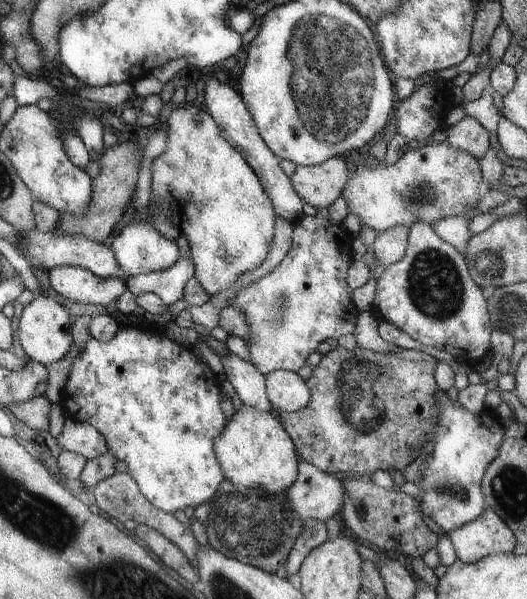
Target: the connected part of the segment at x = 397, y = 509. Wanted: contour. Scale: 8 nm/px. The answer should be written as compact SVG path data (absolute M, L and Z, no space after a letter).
M344 478L342 481L347 499L340 511L341 517L358 539L365 539L379 549L407 557L425 558L430 550L435 549L439 537L423 521L417 499L401 492L397 487L383 489L372 481Z

